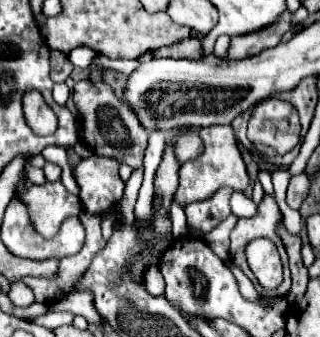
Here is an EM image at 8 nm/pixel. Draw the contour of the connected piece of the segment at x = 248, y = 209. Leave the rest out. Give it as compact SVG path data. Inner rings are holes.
M235 191L231 195L231 213L235 217L253 217L257 213L257 205L241 191Z

